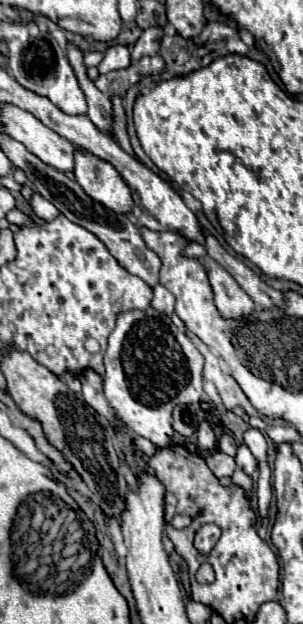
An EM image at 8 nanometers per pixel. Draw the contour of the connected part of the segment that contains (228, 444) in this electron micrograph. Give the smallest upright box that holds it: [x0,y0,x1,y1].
[219,424,235,456]

